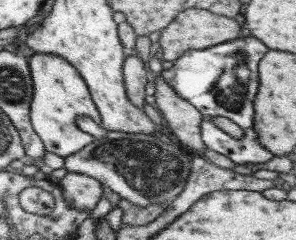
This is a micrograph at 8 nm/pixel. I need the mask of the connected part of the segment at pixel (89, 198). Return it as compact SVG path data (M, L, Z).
M66 172L58 186L66 207L76 211L91 211L102 197L101 183L84 174Z

